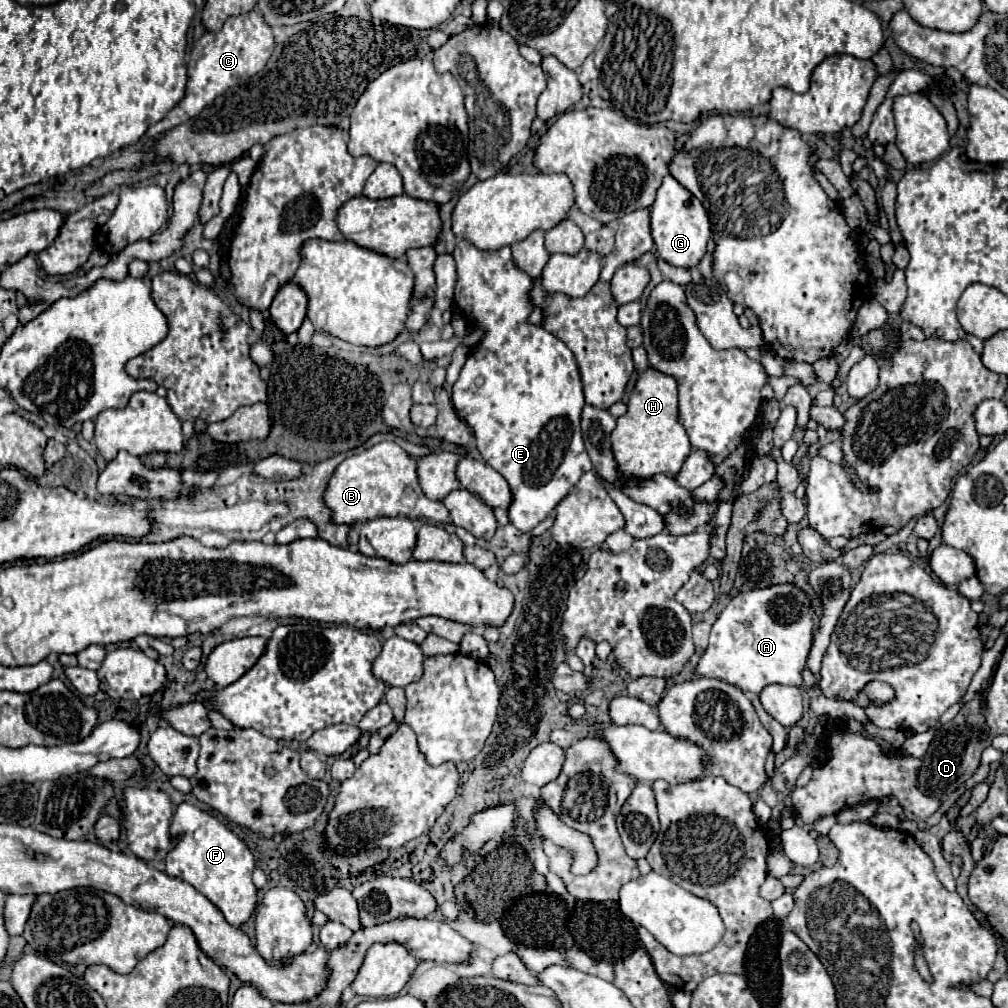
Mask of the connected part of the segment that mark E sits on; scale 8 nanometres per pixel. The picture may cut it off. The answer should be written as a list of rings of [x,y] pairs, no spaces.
[[[457,240],[453,254],[459,274],[455,304],[485,330],[483,340],[471,350],[459,380],[453,384],[455,412],[473,428],[477,450],[483,460],[507,480],[513,494],[507,510],[511,524],[521,532],[529,532],[553,512],[553,508],[579,482],[583,472],[593,468],[579,428],[581,408],[585,404],[583,384],[573,352],[541,326],[527,324],[527,316],[531,312],[531,278],[517,268],[511,248],[505,246],[497,252],[483,252],[465,240]]]

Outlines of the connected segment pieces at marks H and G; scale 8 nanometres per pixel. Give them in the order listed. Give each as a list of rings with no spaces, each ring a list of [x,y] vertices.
[[[653,368],[641,372],[629,396],[627,412],[617,418],[617,426],[611,432],[611,446],[623,486],[633,486],[633,480],[649,480],[661,472],[675,476],[681,470],[691,444],[685,428],[677,422],[677,384],[671,376]]]
[[[671,174],[663,178],[663,184],[657,190],[657,198],[651,206],[651,236],[657,256],[667,264],[681,268],[693,268],[703,258],[707,242],[711,240],[711,224],[703,204]]]

